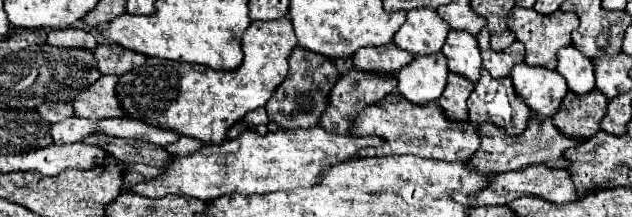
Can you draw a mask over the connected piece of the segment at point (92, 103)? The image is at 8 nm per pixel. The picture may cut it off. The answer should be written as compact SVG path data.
M103 75L95 85L81 91L75 101L75 115L91 121L101 121L103 117L123 117L123 109L115 101L115 75Z

